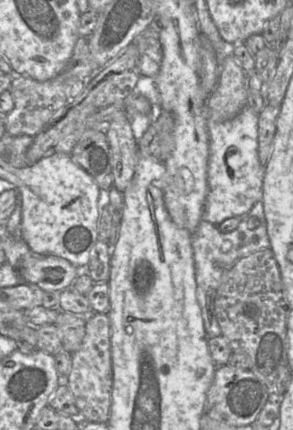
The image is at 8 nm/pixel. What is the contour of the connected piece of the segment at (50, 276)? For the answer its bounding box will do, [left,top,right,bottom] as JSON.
[20,254,77,291]

